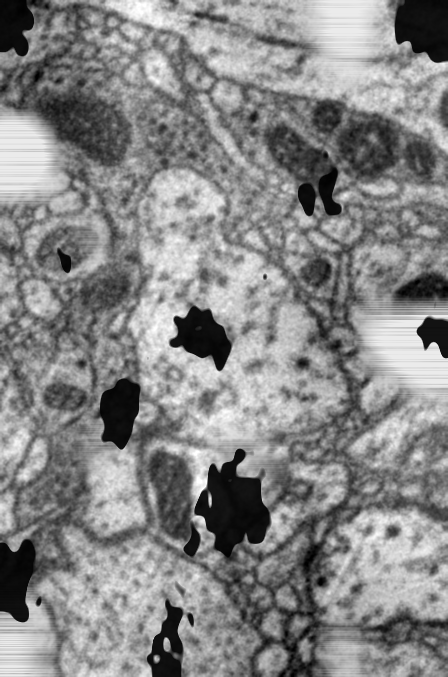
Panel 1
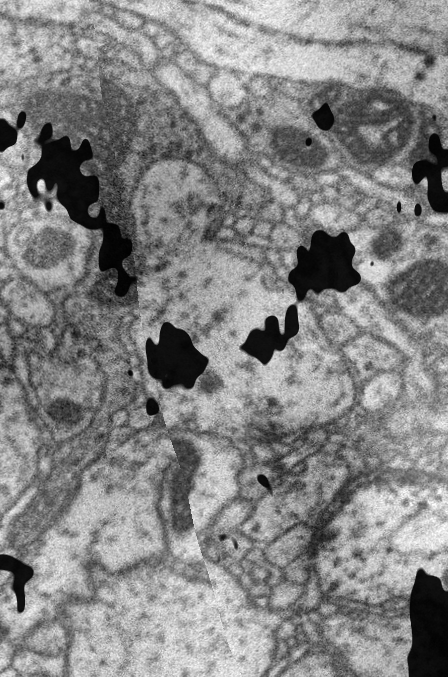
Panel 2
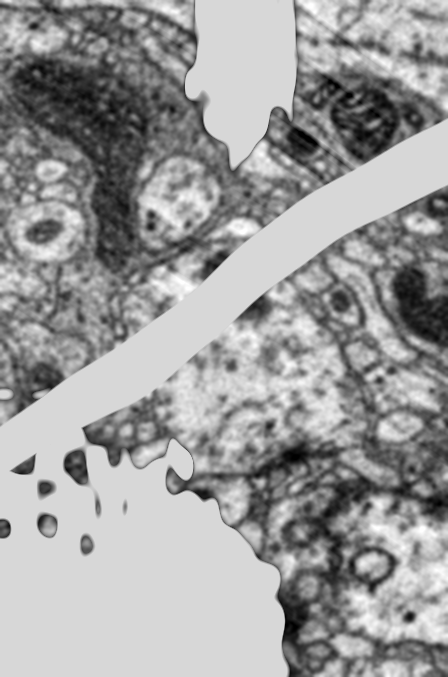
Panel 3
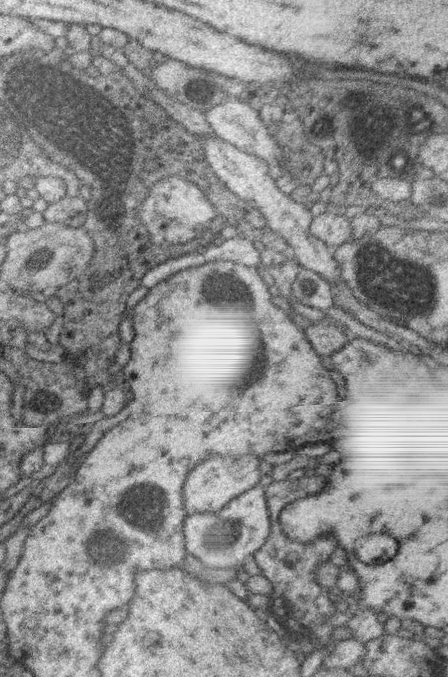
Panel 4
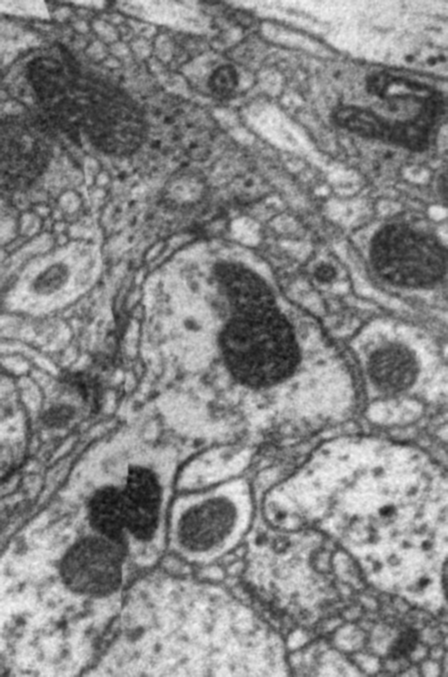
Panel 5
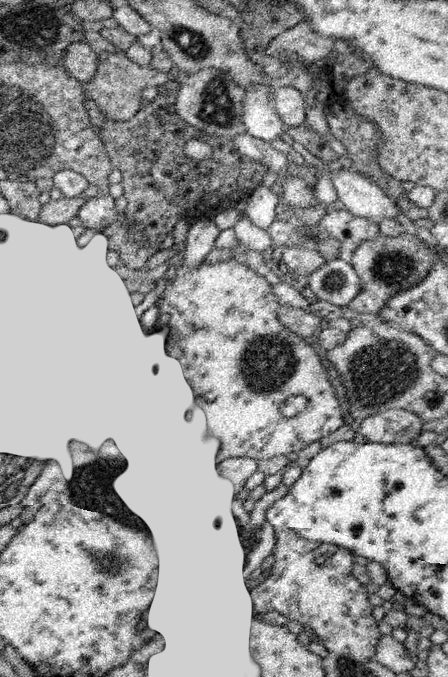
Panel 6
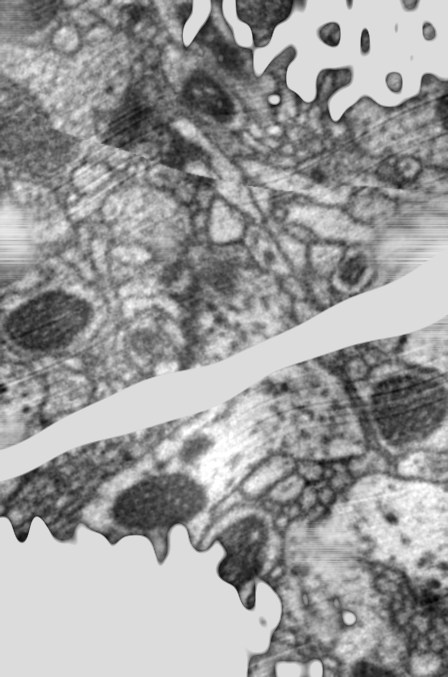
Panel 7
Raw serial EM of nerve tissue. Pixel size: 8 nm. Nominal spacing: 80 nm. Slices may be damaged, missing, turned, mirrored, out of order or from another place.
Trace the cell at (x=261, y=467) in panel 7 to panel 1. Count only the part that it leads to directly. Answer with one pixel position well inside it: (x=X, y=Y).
(x=185, y=484)

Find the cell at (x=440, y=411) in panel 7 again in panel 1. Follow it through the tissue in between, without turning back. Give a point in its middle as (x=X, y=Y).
(x=359, y=366)

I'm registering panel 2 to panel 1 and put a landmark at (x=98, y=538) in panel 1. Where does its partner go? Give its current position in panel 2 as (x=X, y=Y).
(x=102, y=553)

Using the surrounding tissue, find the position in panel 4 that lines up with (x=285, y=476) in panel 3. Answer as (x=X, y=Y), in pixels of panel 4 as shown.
(x=283, y=462)

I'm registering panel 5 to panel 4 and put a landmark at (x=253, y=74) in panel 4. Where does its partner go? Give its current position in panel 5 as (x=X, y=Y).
(x=273, y=56)

